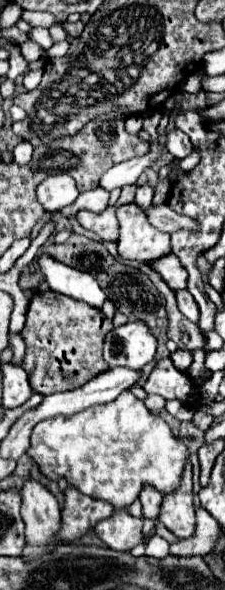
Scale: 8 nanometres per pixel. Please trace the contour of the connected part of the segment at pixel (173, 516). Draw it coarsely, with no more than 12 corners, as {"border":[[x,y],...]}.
{"border":[[192,467],[182,487],[164,495],[158,521],[178,539],[194,535]]}

